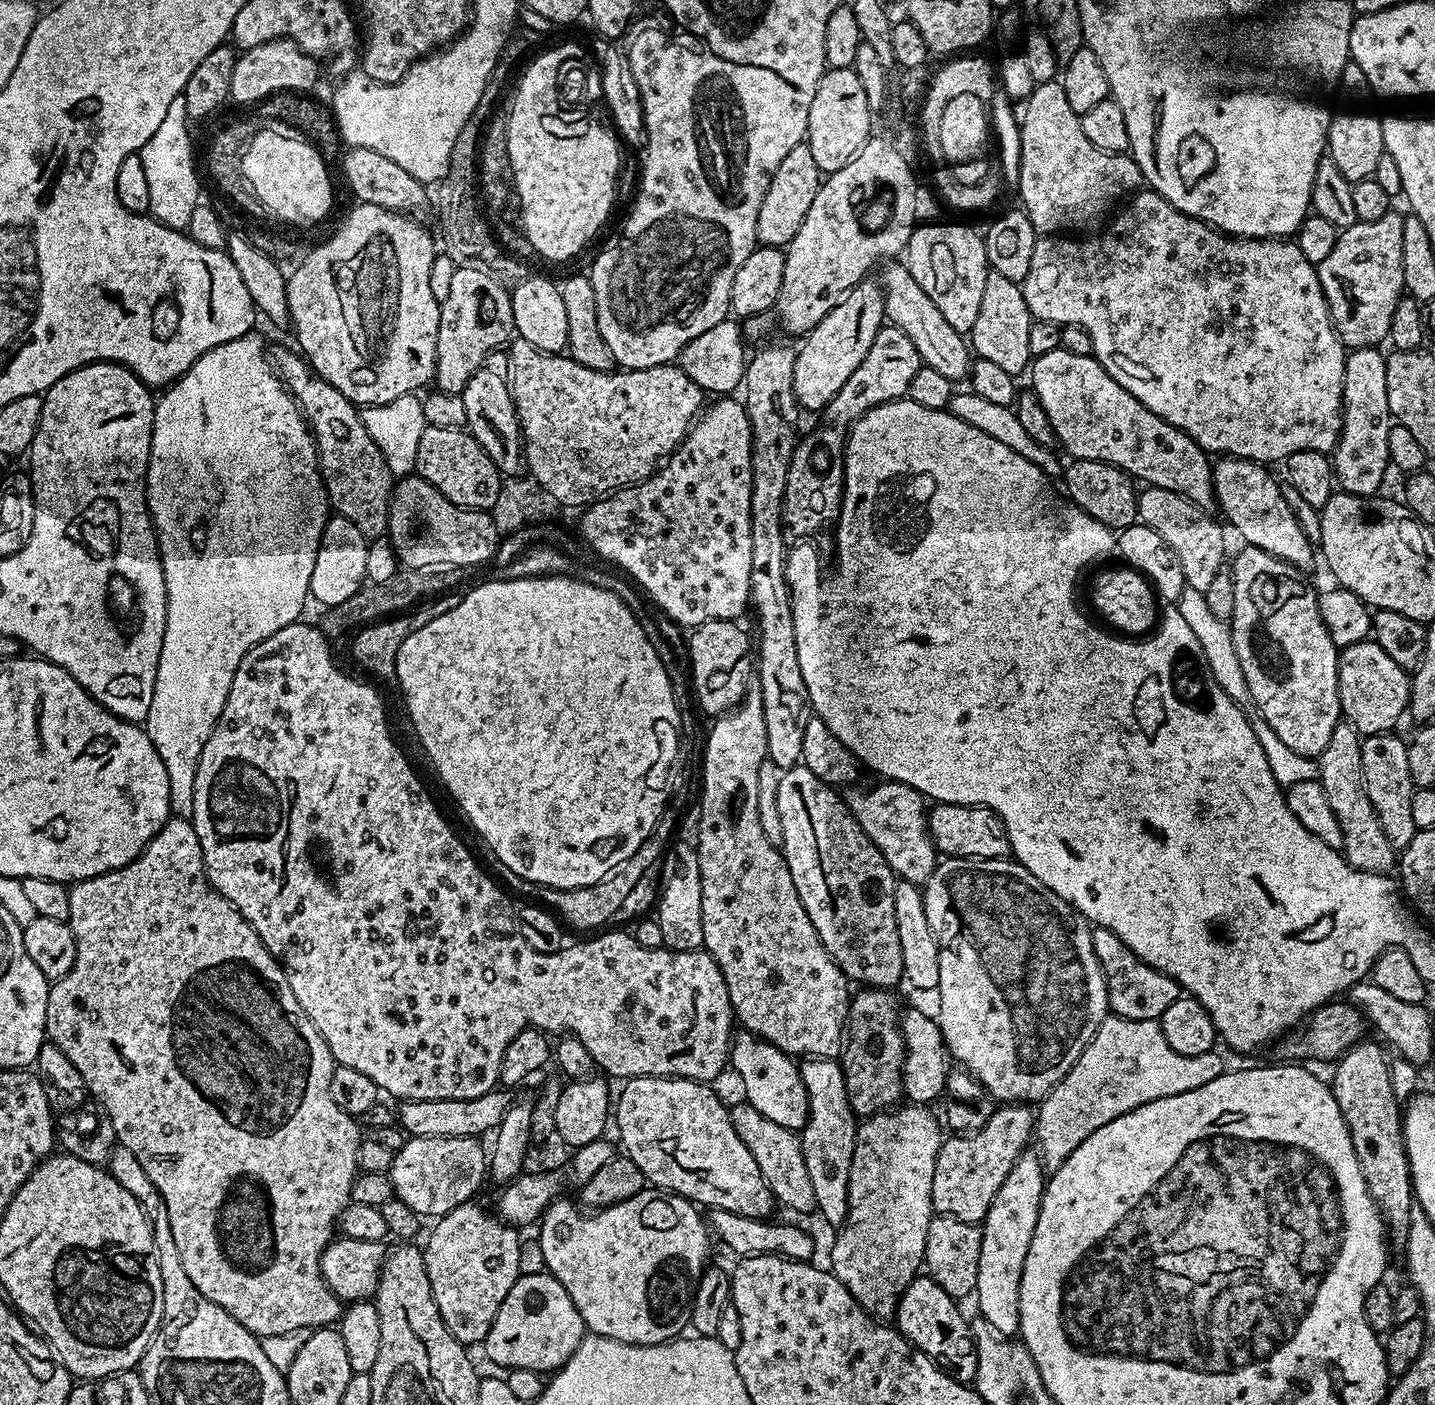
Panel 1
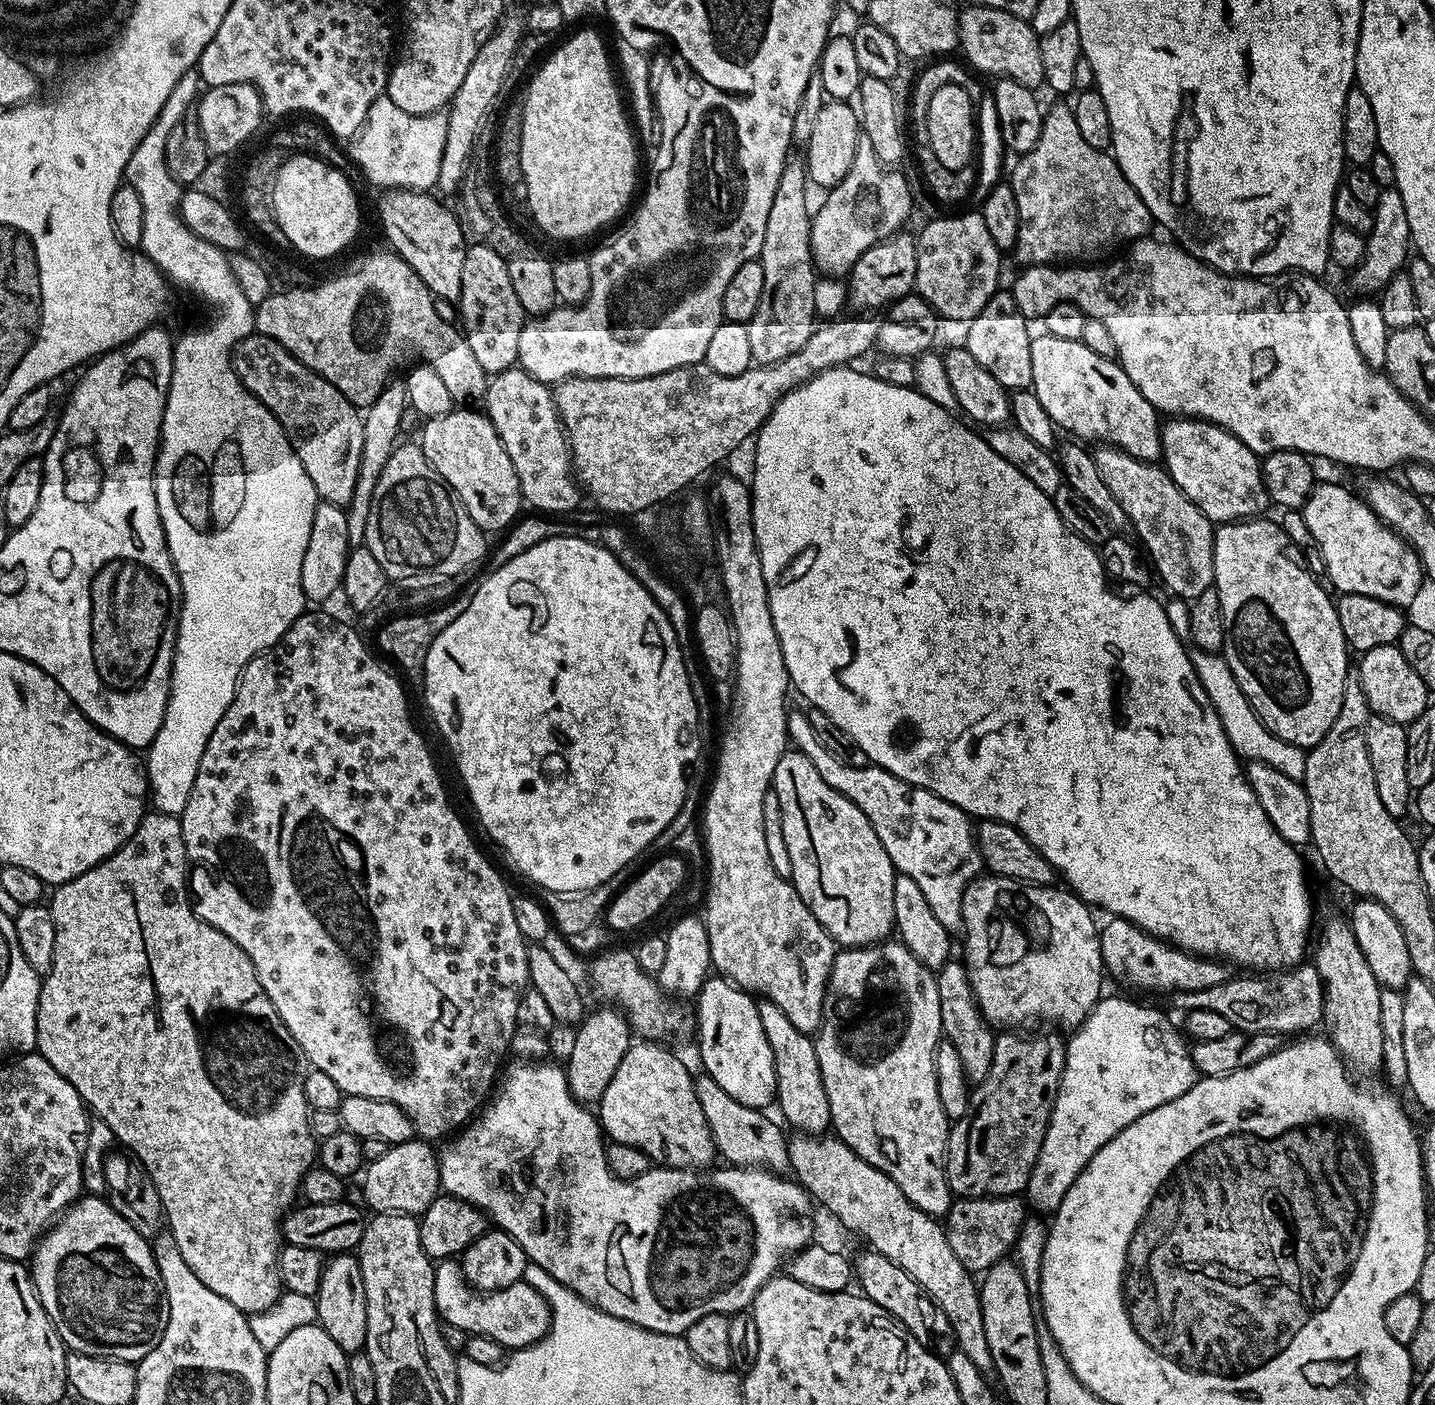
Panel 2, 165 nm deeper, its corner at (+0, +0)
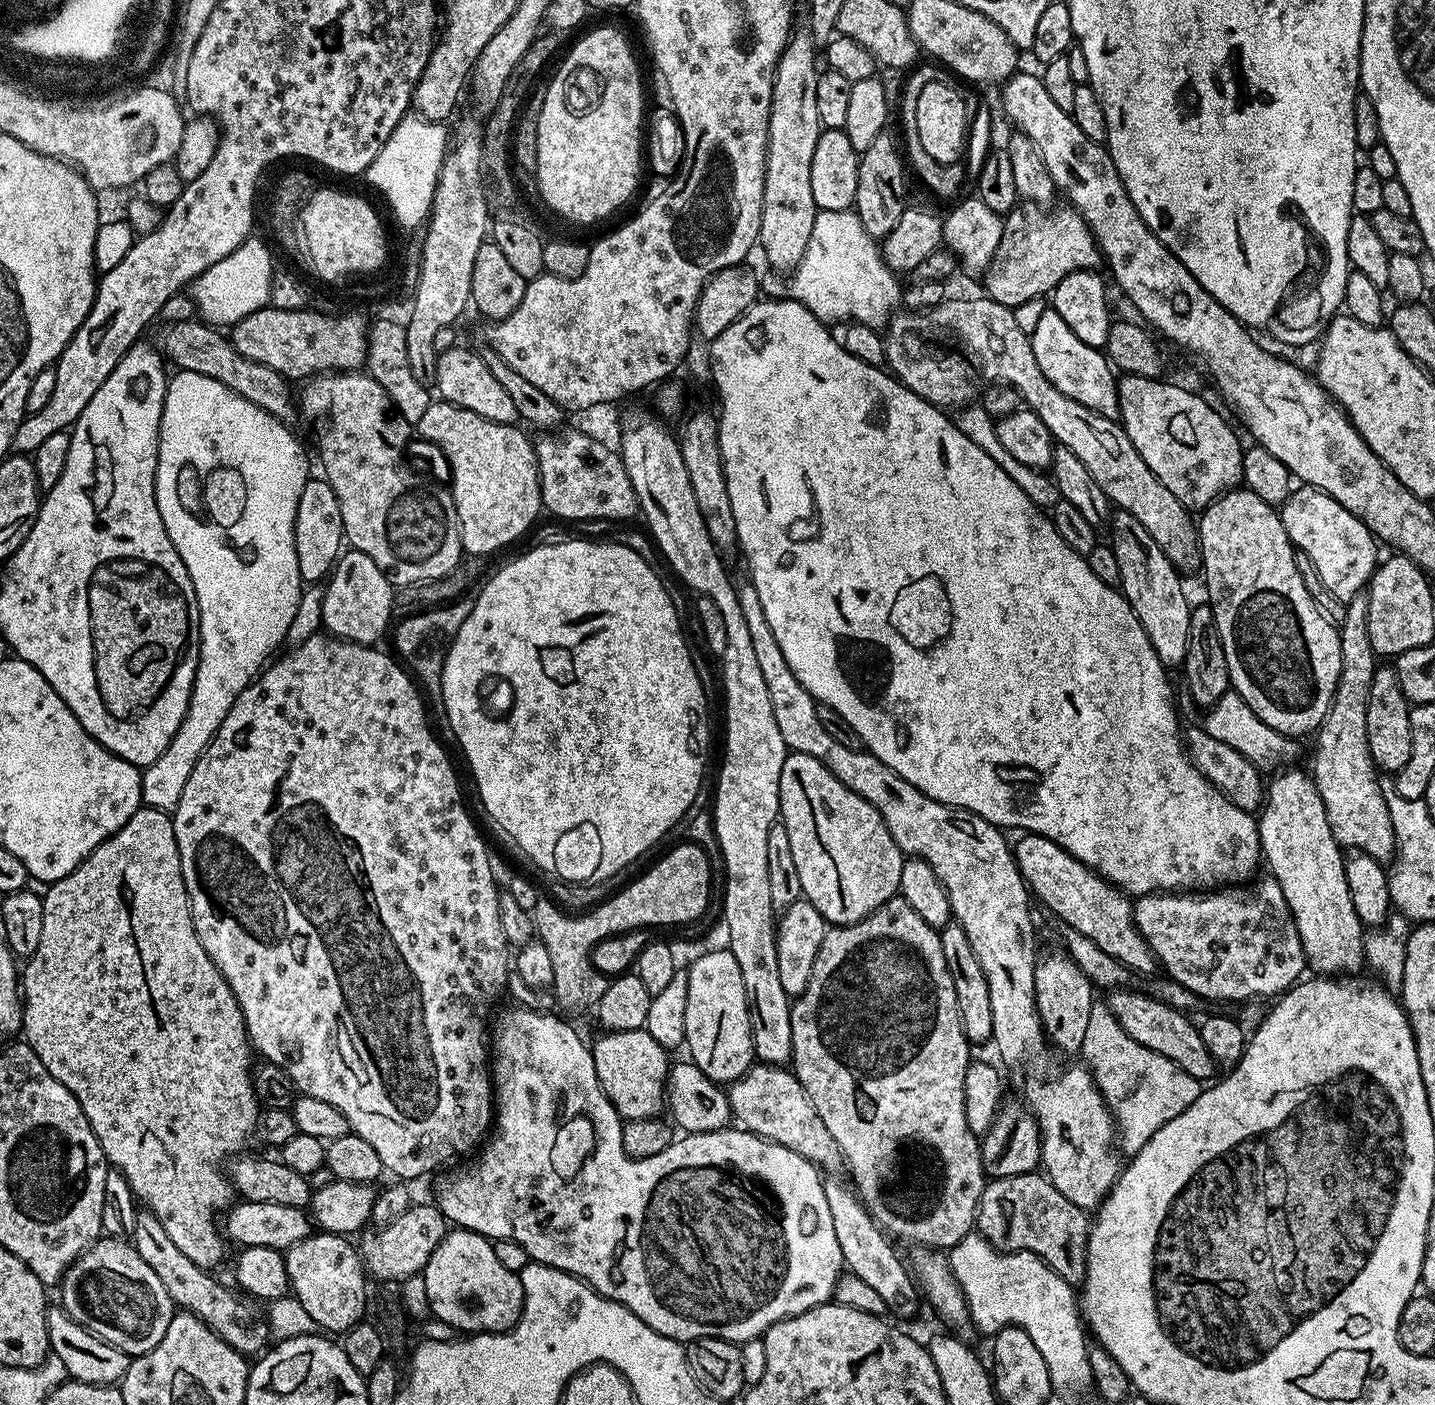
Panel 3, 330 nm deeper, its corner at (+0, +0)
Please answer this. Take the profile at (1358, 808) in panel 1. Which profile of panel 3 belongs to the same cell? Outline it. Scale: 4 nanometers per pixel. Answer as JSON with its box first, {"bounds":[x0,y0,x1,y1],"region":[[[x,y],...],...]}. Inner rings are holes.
{"bounds":[1310,595,1396,862],"region":[[[1367,595],[1356,596],[1353,600],[1347,601],[1343,608],[1344,617],[1338,620],[1342,668],[1332,704],[1314,736],[1316,753],[1312,756],[1310,775],[1318,786],[1318,794],[1322,794],[1322,804],[1326,806],[1326,818],[1330,818],[1330,830],[1334,830],[1334,838],[1340,843],[1341,849],[1364,852],[1370,858],[1388,862],[1396,855],[1396,835],[1394,826],[1390,822],[1390,810],[1386,810],[1386,792],[1385,789],[1380,789],[1381,777],[1372,760],[1366,738],[1366,702],[1370,700],[1370,682],[1374,680],[1378,667],[1376,651],[1374,646],[1370,646],[1370,629],[1366,626]]]}

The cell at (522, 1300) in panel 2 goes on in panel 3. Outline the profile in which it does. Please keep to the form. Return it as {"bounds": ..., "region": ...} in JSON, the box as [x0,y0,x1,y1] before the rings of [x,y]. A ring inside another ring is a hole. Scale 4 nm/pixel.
{"bounds":[422,1227,524,1333],"region":[[[453,1227],[438,1246],[438,1250],[430,1254],[428,1265],[424,1267],[422,1274],[426,1278],[426,1294],[430,1294],[433,1317],[454,1326],[461,1333],[507,1332],[520,1320],[524,1309],[520,1274],[506,1270],[506,1266],[498,1262],[498,1257],[494,1254],[494,1243],[487,1236],[469,1232],[467,1228]]]}

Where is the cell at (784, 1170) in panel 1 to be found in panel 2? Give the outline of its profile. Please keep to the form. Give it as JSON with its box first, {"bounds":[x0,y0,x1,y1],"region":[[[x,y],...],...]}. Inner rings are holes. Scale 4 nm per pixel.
{"bounds":[695,1074,789,1174],"region":[[[707,1074],[695,1077],[698,1102],[702,1105],[702,1114],[706,1114],[706,1122],[710,1126],[710,1134],[716,1143],[716,1151],[721,1157],[725,1156],[727,1163],[741,1168],[763,1168],[769,1172],[784,1174],[788,1167],[789,1137],[759,1108],[742,1106],[714,1078]]]}

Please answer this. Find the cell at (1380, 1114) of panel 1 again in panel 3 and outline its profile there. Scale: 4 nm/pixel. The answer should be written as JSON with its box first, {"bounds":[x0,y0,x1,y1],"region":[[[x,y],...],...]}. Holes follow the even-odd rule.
{"bounds":[1258,766,1366,978],"region":[[[1296,766],[1289,767],[1287,770],[1280,770],[1275,773],[1273,780],[1269,779],[1266,784],[1266,795],[1264,806],[1258,813],[1258,827],[1260,829],[1260,850],[1263,859],[1266,861],[1267,871],[1282,886],[1282,894],[1286,898],[1286,906],[1290,906],[1290,914],[1298,926],[1298,934],[1302,938],[1302,950],[1309,969],[1313,973],[1319,974],[1324,978],[1344,978],[1347,972],[1356,972],[1361,967],[1365,967],[1364,959],[1364,936],[1366,933],[1365,925],[1360,923],[1358,914],[1354,910],[1354,901],[1350,898],[1350,886],[1346,886],[1346,859],[1345,853],[1340,847],[1340,843],[1334,838],[1334,830],[1330,830],[1330,818],[1326,818],[1326,806],[1322,804],[1322,794],[1318,794],[1318,786],[1312,781],[1311,775],[1307,771],[1299,772]]]}

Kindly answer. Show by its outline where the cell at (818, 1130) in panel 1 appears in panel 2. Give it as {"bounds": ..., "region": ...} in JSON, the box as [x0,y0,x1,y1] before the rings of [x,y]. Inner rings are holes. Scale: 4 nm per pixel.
{"bounds":[758,999,832,1133],"region":[[[761,999],[759,1001],[758,1018],[762,1018],[762,1030],[766,1033],[766,1042],[770,1042],[770,1050],[774,1050],[774,1066],[776,1067],[775,1103],[780,1104],[781,1114],[796,1127],[797,1133],[827,1133],[832,1123],[832,1115],[830,1114],[830,1102],[826,1098],[826,1086],[822,1084],[822,1074],[818,1070],[815,1039],[809,1033],[798,1030],[798,1026],[794,1026],[794,1022],[790,1022],[790,1018],[786,1018],[786,1014],[782,1014],[782,1010],[778,1010],[778,1006],[774,1006],[774,1002],[769,1000]]]}

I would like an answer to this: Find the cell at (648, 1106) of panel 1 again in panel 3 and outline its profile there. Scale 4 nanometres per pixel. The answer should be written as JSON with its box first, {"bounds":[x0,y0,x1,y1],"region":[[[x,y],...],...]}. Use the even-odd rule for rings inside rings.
{"bounds":[591,1028,670,1120],"region":[[[644,1028],[625,1032],[605,1031],[591,1045],[598,1082],[610,1098],[614,1110],[624,1120],[660,1116],[666,1108],[666,1089],[670,1067],[669,1049],[658,1046]]]}

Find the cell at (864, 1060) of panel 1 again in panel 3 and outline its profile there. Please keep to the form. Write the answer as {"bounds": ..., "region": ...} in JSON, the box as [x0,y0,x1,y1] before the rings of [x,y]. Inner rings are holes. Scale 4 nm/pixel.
{"bounds":[790,898,986,1250],"region":[[[903,898],[888,900],[882,906],[878,906],[878,910],[853,924],[829,927],[822,938],[822,946],[818,946],[818,958],[814,958],[814,970],[810,970],[810,982],[806,982],[806,990],[792,1000],[790,1034],[791,1071],[795,1072],[806,1094],[810,1094],[810,1102],[814,1102],[814,1110],[818,1110],[818,1118],[822,1118],[826,1130],[834,1134],[834,1142],[838,1142],[843,1163],[846,1168],[848,1164],[849,1170],[852,1171],[851,1183],[873,1220],[889,1237],[897,1241],[909,1240],[909,1245],[921,1248],[947,1250],[962,1238],[966,1238],[966,1234],[973,1231],[976,1223],[976,1211],[986,1183],[986,1173],[984,1159],[980,1156],[981,1141],[966,1122],[964,1087],[966,1070],[974,1053],[962,1030],[958,994],[954,994],[954,978],[946,966],[946,954],[942,954],[939,931],[923,921],[918,912],[911,909],[910,902]]]}

